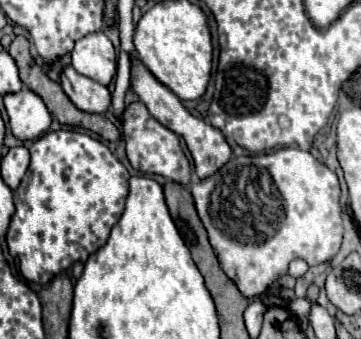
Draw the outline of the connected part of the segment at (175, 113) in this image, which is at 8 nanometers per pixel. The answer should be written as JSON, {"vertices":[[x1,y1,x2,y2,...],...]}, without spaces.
{"vertices":[[130,54,130,86,132,90,138,94,138,98,146,104,146,108,150,110,150,114,160,122,164,124,166,128,170,128,172,132,176,132,178,136,184,138,190,154,192,154,192,160,194,160,194,170,198,174,198,178,208,178,212,176,216,170,220,170,232,156,232,150,230,150,230,144,226,142,226,138,222,136,222,132,214,126,210,126,208,122,192,116,184,104,178,100,178,96,166,88,162,82,156,80,156,76,142,64,142,60,136,56,136,54]]}

